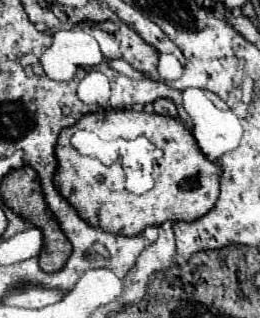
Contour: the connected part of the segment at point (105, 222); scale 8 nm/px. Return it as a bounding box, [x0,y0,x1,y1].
[54,112,220,236]

